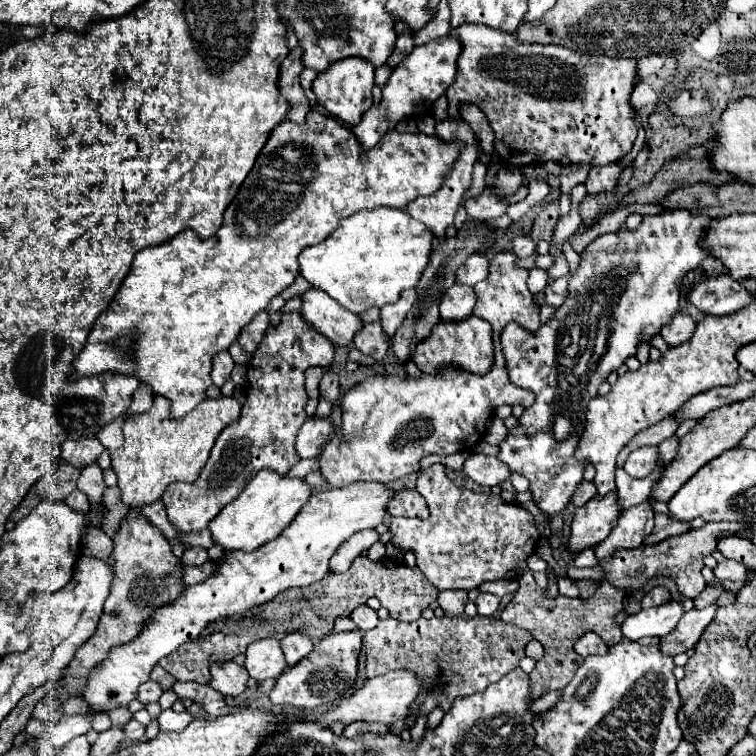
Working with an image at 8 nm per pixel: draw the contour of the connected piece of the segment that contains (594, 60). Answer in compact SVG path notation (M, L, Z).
M461 25L457 29L451 29L449 33L453 39L457 39L463 47L461 47L461 55L457 59L457 77L453 81L453 85L447 89L447 99L449 99L449 115L457 117L457 105L461 101L467 103L475 103L479 105L479 109L487 115L489 125L495 131L495 151L499 155L499 159L505 165L511 167L525 167L531 163L545 163L545 161L557 161L561 165L589 165L589 167L597 167L597 165L607 165L613 161L623 159L631 147L633 141L637 139L637 123L635 123L635 109L631 107L631 93L635 89L637 83L637 61L635 59L621 59L621 57L593 57L593 55L585 55L579 51L571 51L559 45L531 45L531 43L519 43L515 39L515 35L511 33L501 33L497 29L485 29L485 25Z

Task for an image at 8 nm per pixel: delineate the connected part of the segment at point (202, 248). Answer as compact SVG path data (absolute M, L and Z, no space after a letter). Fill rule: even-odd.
M317 115L315 119L307 119L307 123L301 125L301 127L303 127L301 133L299 133L299 135L301 135L301 141L289 141L289 143L283 143L283 123L277 125L277 127L271 131L271 135L269 135L265 147L261 149L261 153L259 153L259 157L257 157L257 161L255 161L255 167L251 169L247 181L245 181L243 187L241 187L241 191L243 191L249 199L247 199L247 201L241 201L241 199L237 199L237 197L233 199L233 203L231 203L231 205L227 207L227 211L225 211L221 229L219 229L213 237L201 241L191 229L187 229L187 231L183 231L181 235L175 235L173 239L169 239L169 241L165 241L165 243L161 243L161 245L153 245L153 247L141 249L141 251L135 255L133 265L131 265L131 271L129 271L129 275L125 277L125 281L123 281L119 293L117 293L115 299L109 303L107 311L103 311L101 317L95 321L95 325L93 325L89 337L87 337L87 343L85 343L83 351L81 351L81 353L77 355L77 359L73 361L75 375L77 375L77 377L83 377L83 375L97 375L97 373L115 371L115 369L121 371L121 373L135 375L139 381L149 383L149 385L153 387L153 393L155 393L155 395L163 395L163 397L167 397L167 399L171 401L171 417L183 417L183 415L187 415L191 409L195 409L195 407L205 399L205 391L207 391L207 387L211 385L211 379L209 379L211 357L213 357L215 353L219 353L221 349L227 349L227 347L235 341L235 337L239 335L239 331L241 331L259 311L267 309L269 301L271 301L275 295L279 295L283 289L287 289L289 285L293 285L295 277L299 275L299 261L297 261L297 257L299 257L299 253L301 253L305 247L325 241L325 239L337 229L337 225L339 225L341 219L345 219L345 217L349 217L349 215L353 215L353 213L357 213L357 211L361 211L361 209L375 209L375 207L381 207L381 205L405 209L405 207L407 207L411 201L415 201L417 197L435 193L437 189L441 189L445 177L447 177L449 171L453 169L453 165L455 165L455 161L457 161L457 157L459 157L459 151L461 151L461 145L459 145L457 141L451 141L451 143L449 143L449 141L439 139L437 135L425 135L425 133L397 133L397 131L385 133L385 135L381 137L381 141L379 141L373 149L367 149L367 151L365 151L365 149L361 147L361 143L357 141L357 137L351 133L351 129L347 129L341 121L337 121L337 119L333 119L333 117L325 117L325 115ZM129 331L133 331L133 337L135 337L135 345L133 345L133 357L135 357L135 359L133 359L133 361L129 361L129 359L127 359L121 351L117 351L115 347L105 345L107 341L111 341L111 339L115 339L115 337L119 337L119 335L125 335L125 333L129 333Z

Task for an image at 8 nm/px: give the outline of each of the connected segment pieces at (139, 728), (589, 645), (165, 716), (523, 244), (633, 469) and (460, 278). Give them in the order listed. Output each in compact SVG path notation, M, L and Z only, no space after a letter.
M131 719L131 721L125 725L123 733L125 733L127 739L141 739L141 737L145 735L145 725L141 725L141 723L137 723L135 719Z
M589 631L589 633L581 635L575 641L575 651L579 655L583 655L583 657L587 657L587 655L601 655L601 653L607 651L607 645L605 645L605 641L597 633Z
M165 709L165 711L161 711L157 721L159 721L161 731L181 731L181 729L185 729L185 725L189 725L193 721L193 717L187 709L181 713L177 713L173 709Z
M517 235L513 239L513 251L519 257L527 257L527 255L531 255L535 251L535 241L529 235Z
M649 445L633 451L623 469L631 477L647 477L657 469L657 465L659 465L659 447Z
M473 253L461 269L457 269L457 283L475 287L479 281L483 281L489 275L489 257L483 253Z

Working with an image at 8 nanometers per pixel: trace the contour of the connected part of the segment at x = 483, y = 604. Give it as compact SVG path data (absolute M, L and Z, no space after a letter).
M479 593L477 601L475 601L477 611L479 611L479 615L483 615L483 617L495 615L495 613L499 611L499 603L501 603L501 599L495 597L495 595L491 595L491 593Z

